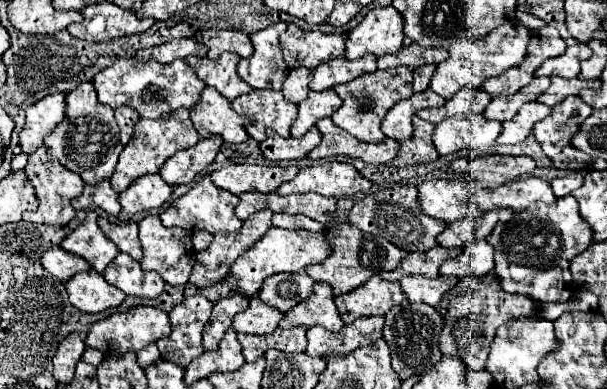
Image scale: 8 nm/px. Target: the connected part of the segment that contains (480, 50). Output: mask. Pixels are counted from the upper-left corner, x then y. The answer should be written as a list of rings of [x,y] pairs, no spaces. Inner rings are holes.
[[[507,23],[507,25],[501,25],[499,29],[491,31],[487,37],[479,37],[475,41],[463,39],[463,41],[453,43],[449,47],[449,59],[437,65],[437,71],[431,77],[429,89],[435,91],[437,95],[441,95],[443,99],[451,99],[459,89],[479,87],[485,79],[497,77],[499,73],[505,73],[507,69],[517,67],[527,53],[529,37],[531,37],[531,33],[527,27]]]

